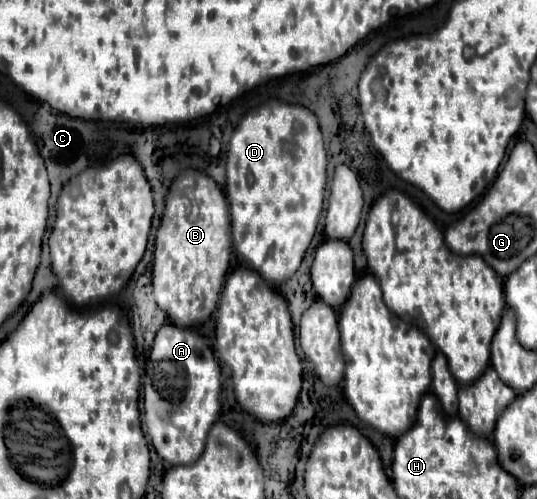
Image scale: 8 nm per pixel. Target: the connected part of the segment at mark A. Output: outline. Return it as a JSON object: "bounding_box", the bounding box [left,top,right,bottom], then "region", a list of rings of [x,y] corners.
{"bounding_box":[143,322,221,464],"region":[[[171,322],[159,328],[149,360],[143,402],[151,442],[167,464],[191,464],[191,460],[201,456],[207,432],[219,416],[221,368],[205,336]]]}

